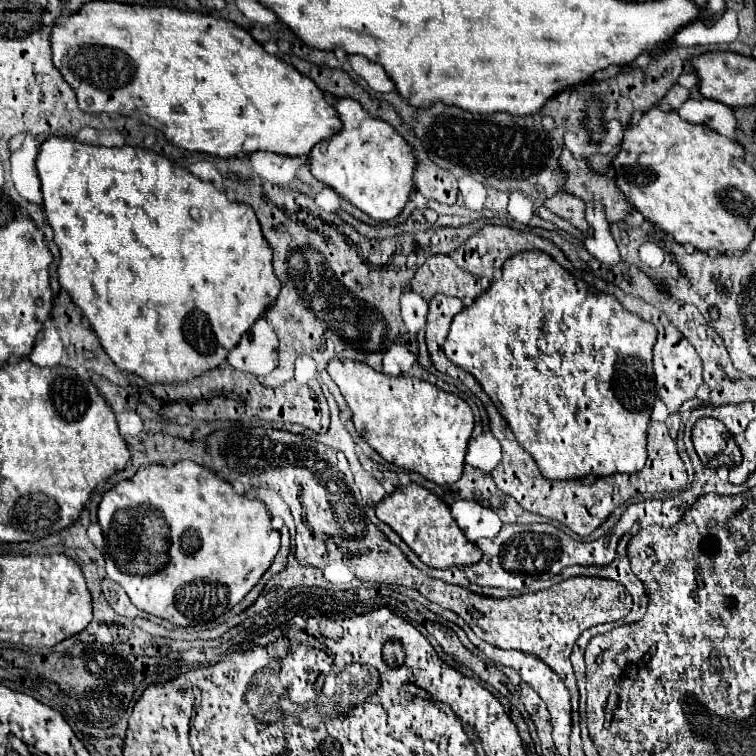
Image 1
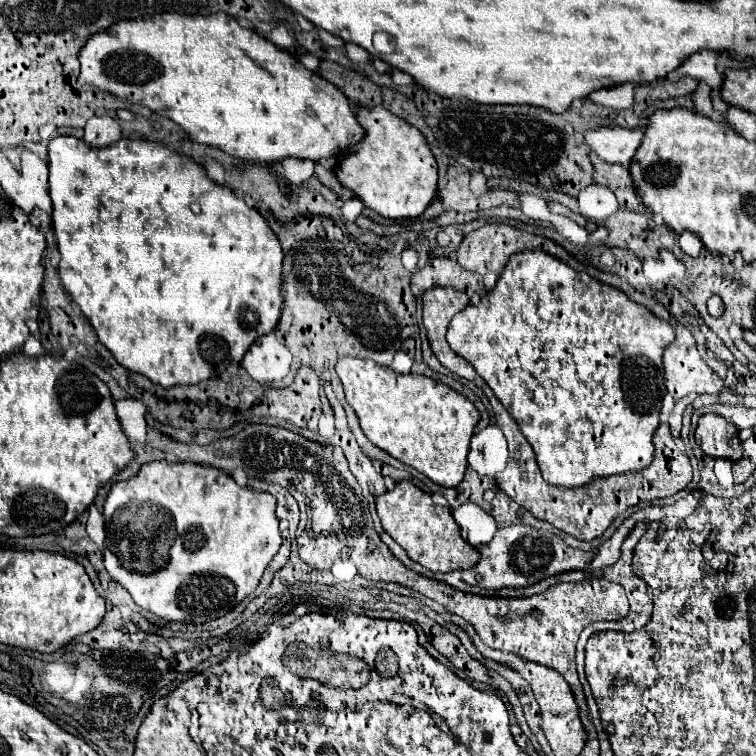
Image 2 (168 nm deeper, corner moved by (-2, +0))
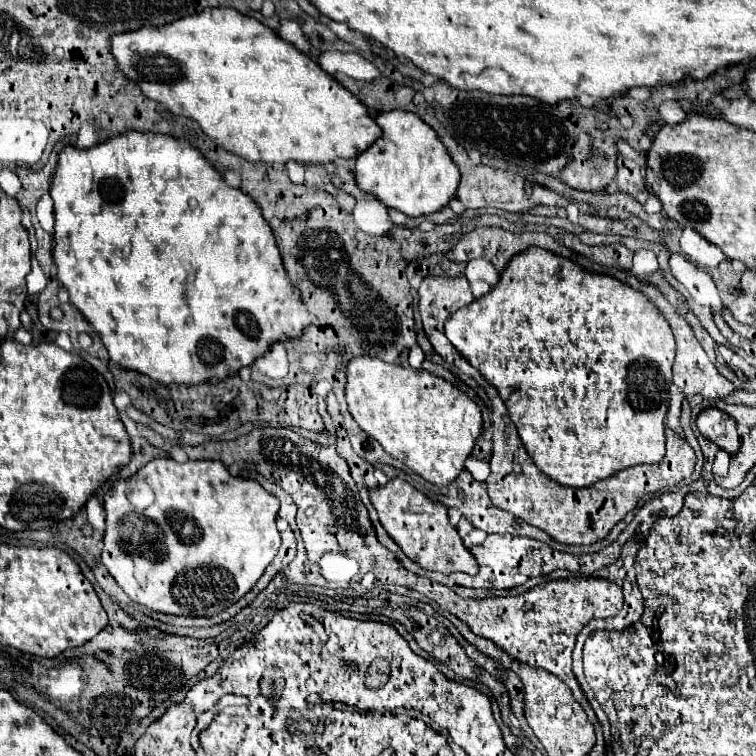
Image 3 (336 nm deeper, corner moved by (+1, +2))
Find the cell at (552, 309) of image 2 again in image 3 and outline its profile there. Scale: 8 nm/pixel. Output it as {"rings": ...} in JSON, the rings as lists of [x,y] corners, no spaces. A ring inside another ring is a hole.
{"rings":[[[531,246],[525,252],[519,252],[515,254],[515,258],[511,258],[509,266],[501,274],[499,284],[489,294],[473,300],[469,306],[459,308],[455,314],[447,318],[445,334],[449,342],[459,350],[459,354],[471,366],[475,366],[489,384],[497,388],[499,396],[503,398],[509,410],[513,424],[519,430],[519,436],[527,448],[527,454],[549,478],[565,486],[581,488],[581,486],[591,486],[599,480],[605,480],[617,474],[619,470],[625,470],[637,464],[661,462],[661,458],[665,456],[665,414],[669,408],[667,402],[669,402],[669,386],[671,386],[671,364],[675,358],[675,340],[673,340],[669,322],[661,316],[655,304],[649,302],[643,292],[631,288],[629,284],[619,282],[617,278],[607,274],[587,271],[567,258],[561,258],[543,248]]]}

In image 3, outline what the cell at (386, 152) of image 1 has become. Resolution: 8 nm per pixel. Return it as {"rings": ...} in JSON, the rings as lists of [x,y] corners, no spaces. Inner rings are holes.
{"rings":[[[405,110],[383,112],[375,120],[383,128],[383,136],[357,156],[357,186],[407,216],[427,216],[445,208],[455,196],[461,174],[437,132]]]}

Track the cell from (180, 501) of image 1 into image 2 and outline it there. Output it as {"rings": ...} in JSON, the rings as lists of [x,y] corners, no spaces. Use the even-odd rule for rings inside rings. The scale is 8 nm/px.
{"rings":[[[164,460],[150,462],[150,464],[144,464],[134,478],[124,480],[124,482],[116,482],[104,502],[104,518],[106,518],[104,566],[106,566],[108,574],[130,592],[130,596],[134,598],[134,602],[140,608],[154,612],[162,620],[166,620],[166,622],[194,622],[194,624],[210,622],[210,620],[216,620],[216,618],[228,614],[238,602],[242,602],[258,586],[258,580],[262,578],[266,566],[270,564],[270,560],[274,558],[274,554],[282,546],[282,536],[278,530],[278,518],[276,518],[274,510],[276,510],[276,498],[272,494],[242,488],[232,480],[232,476],[224,474],[218,468],[200,466],[200,464],[168,464]]]}

